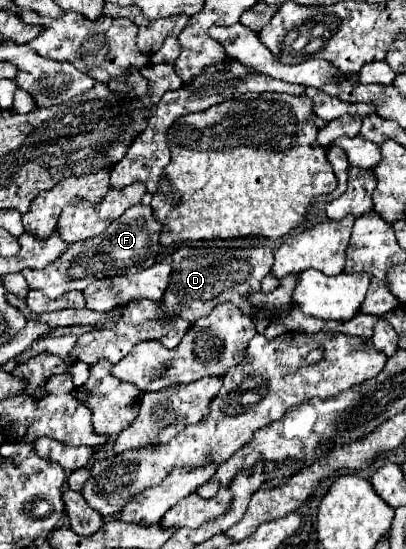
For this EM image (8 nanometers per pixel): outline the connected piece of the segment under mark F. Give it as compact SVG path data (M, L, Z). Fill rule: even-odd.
M133 206L119 220L111 222L111 226L97 238L73 242L61 258L51 262L51 266L45 266L43 270L23 270L21 274L33 290L41 290L49 298L59 298L69 290L85 290L91 282L113 278L115 274L131 276L157 260L161 228L163 226L155 218L151 206Z

